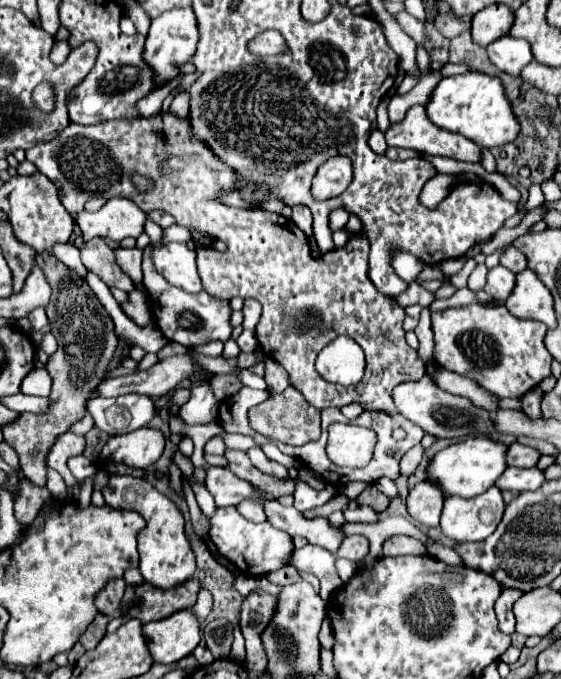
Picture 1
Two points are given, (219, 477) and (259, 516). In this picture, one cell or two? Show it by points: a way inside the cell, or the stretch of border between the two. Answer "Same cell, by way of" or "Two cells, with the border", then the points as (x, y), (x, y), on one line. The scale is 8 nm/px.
Two cells, with the border (236, 507), (246, 499), (258, 499)

